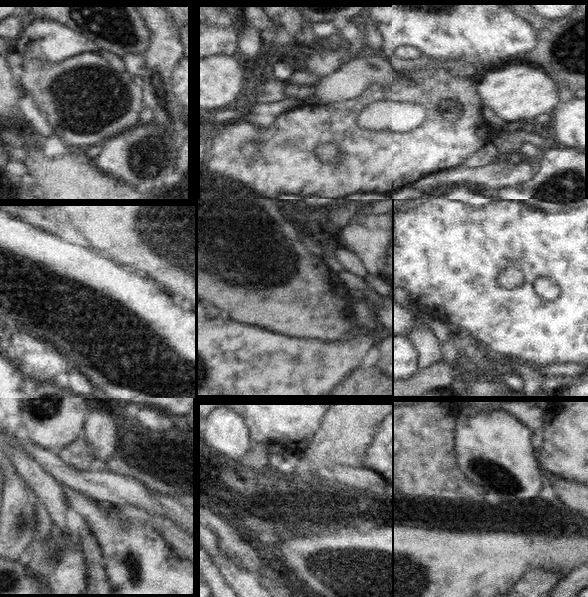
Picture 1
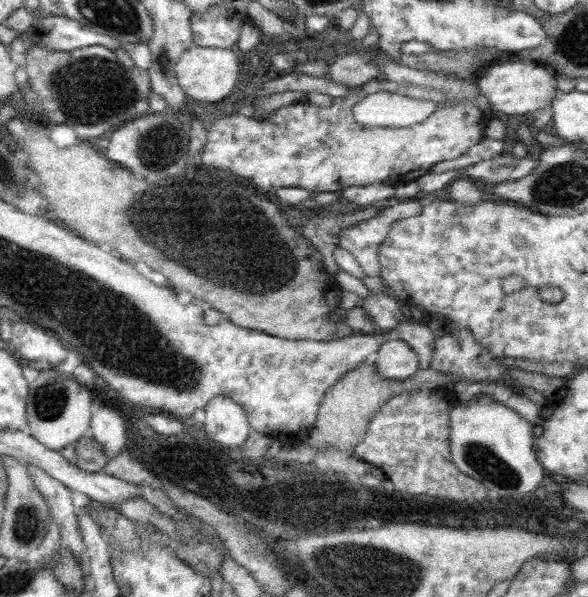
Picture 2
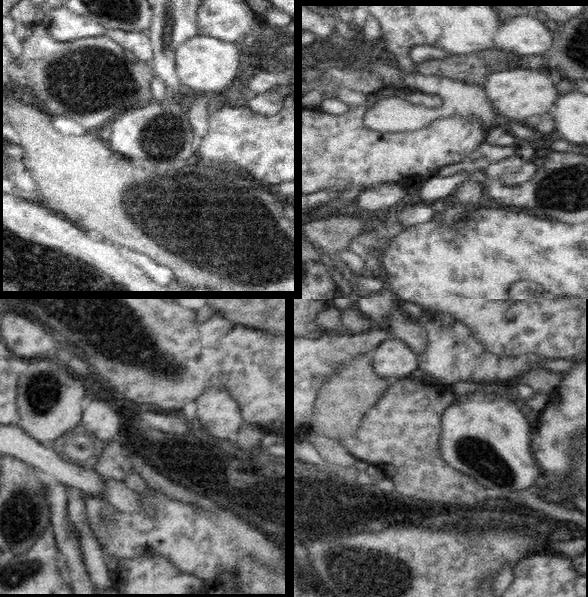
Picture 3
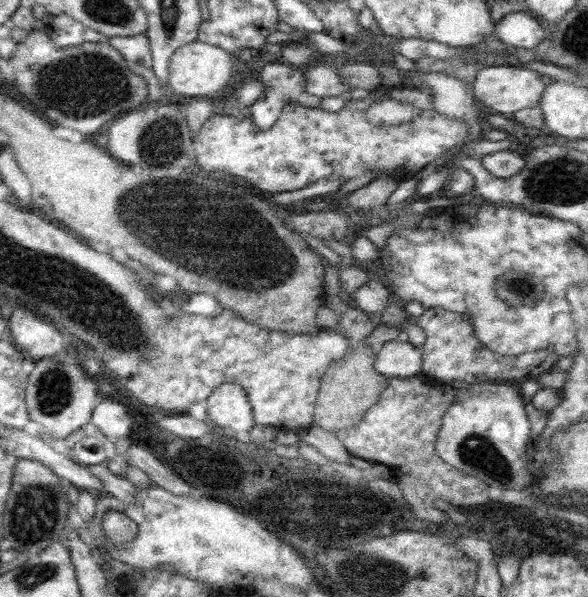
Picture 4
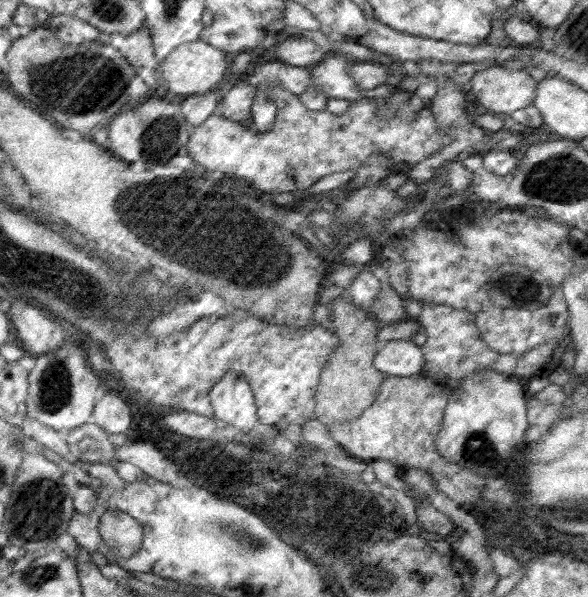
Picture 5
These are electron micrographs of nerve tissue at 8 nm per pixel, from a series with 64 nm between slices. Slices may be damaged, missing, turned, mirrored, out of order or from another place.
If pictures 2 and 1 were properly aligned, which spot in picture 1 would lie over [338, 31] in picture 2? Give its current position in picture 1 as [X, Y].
[341, 38]

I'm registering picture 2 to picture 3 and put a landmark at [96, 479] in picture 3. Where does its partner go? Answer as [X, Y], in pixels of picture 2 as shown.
[106, 483]

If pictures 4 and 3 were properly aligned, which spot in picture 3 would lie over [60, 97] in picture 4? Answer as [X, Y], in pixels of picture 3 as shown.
[62, 89]

